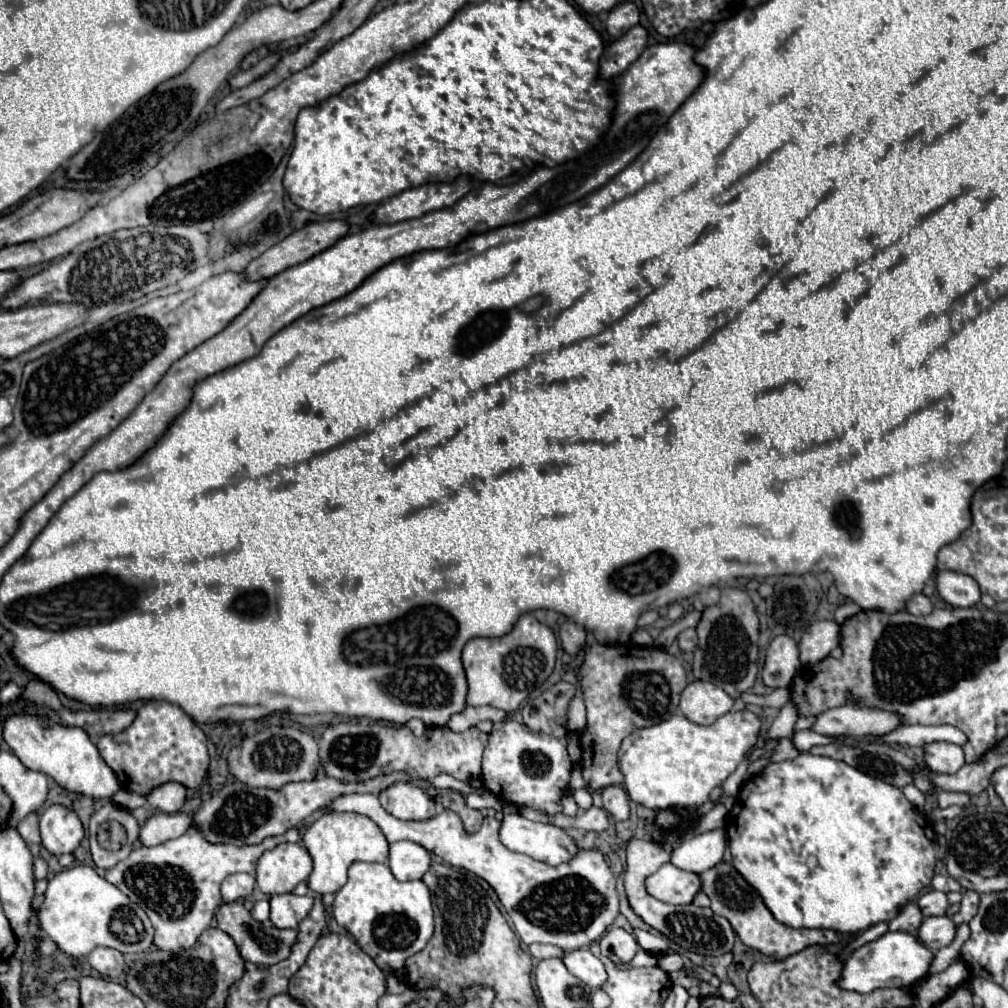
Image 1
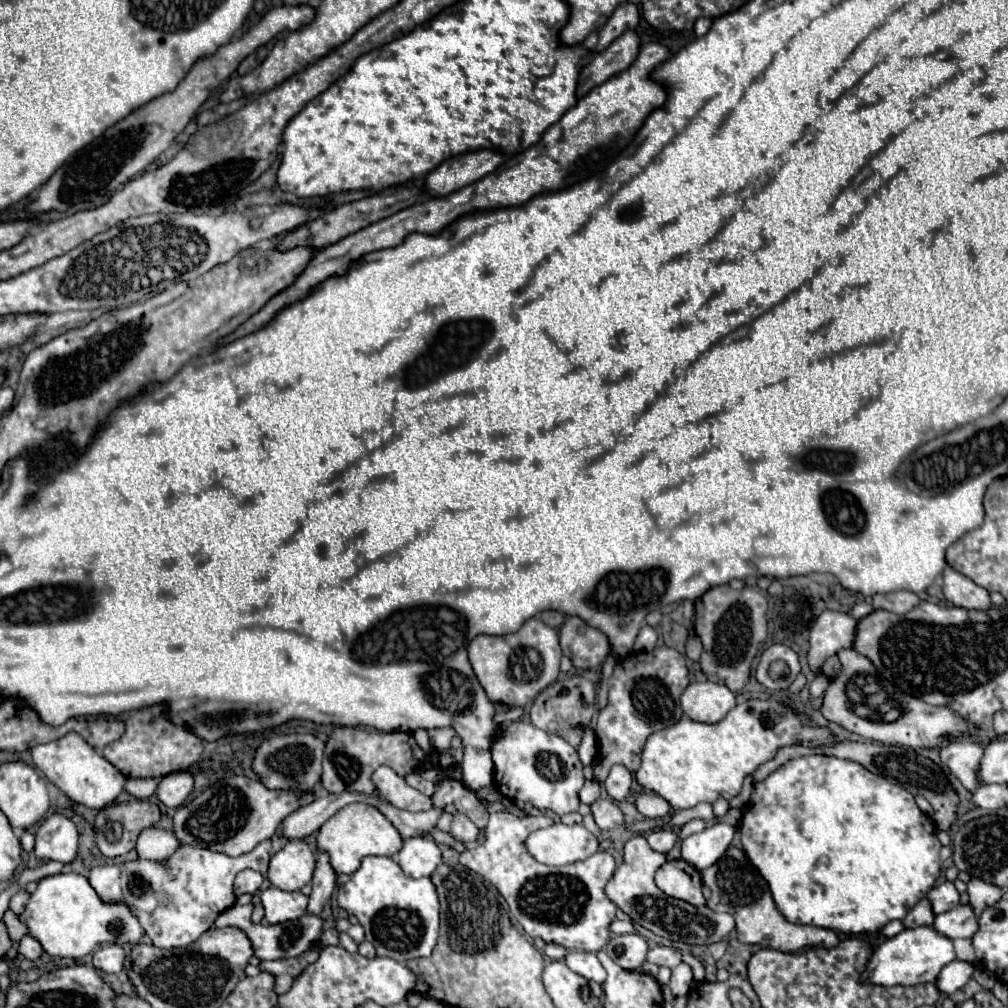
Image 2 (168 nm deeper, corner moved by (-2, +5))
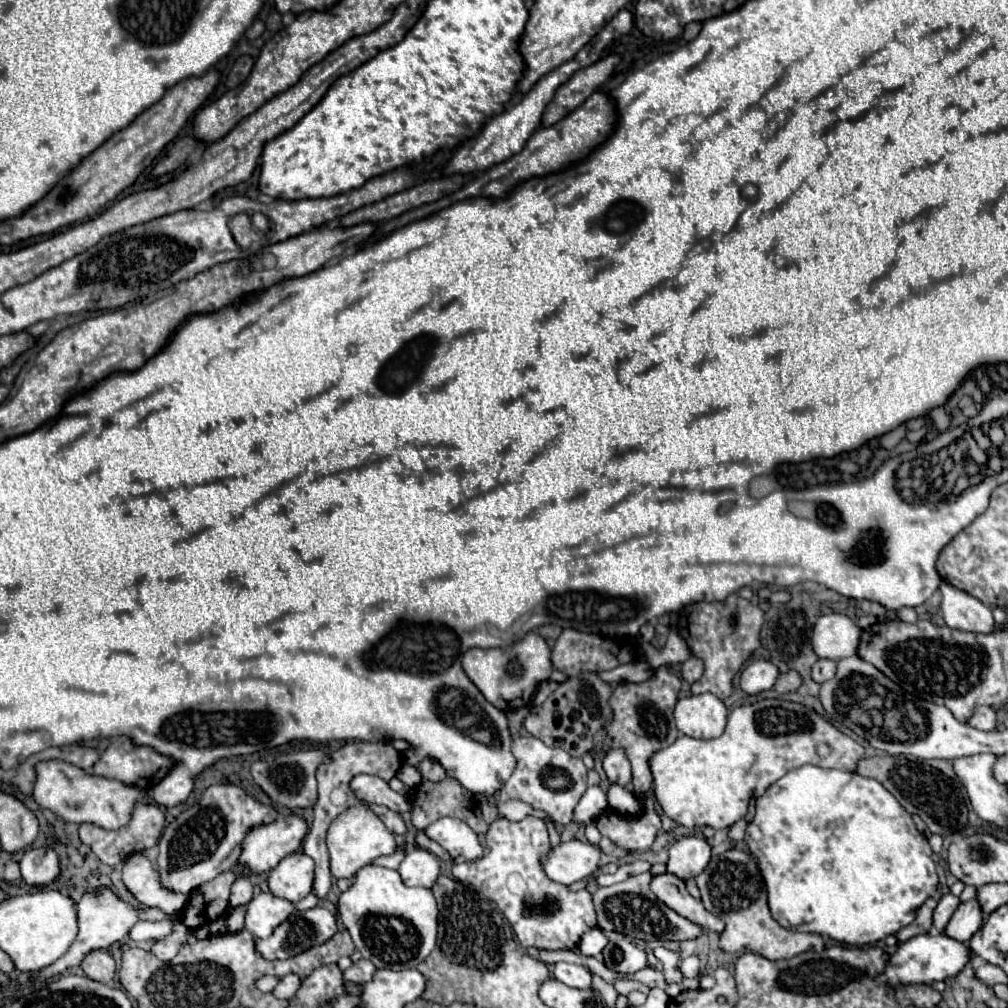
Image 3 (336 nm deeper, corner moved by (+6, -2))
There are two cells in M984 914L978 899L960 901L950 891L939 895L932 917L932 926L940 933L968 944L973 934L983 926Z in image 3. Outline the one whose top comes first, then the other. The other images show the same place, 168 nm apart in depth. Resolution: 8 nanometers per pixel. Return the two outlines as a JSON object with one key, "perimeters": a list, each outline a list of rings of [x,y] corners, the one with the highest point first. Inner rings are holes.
{"perimeters":[[[[950,891],[939,895],[939,901],[932,917],[932,926],[939,931],[939,934],[945,931],[949,920],[951,920],[960,903],[962,903],[960,896],[955,896]]],[[[977,898],[962,902],[949,920],[944,933],[952,939],[968,944],[973,934],[983,926],[984,918]]]]}

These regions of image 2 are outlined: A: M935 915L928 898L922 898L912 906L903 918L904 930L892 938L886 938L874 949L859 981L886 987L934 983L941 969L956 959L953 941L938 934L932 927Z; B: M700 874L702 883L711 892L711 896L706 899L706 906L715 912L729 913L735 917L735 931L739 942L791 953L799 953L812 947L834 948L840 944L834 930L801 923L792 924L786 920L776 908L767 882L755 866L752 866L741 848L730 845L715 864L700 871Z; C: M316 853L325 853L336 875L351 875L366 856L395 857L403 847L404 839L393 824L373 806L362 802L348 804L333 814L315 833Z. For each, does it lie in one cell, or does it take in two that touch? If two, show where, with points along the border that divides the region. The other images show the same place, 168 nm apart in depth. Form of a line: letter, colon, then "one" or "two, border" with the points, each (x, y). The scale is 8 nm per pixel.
A: two, border (931, 926), (919, 925), (917, 927), (904, 928)
B: one
C: one

